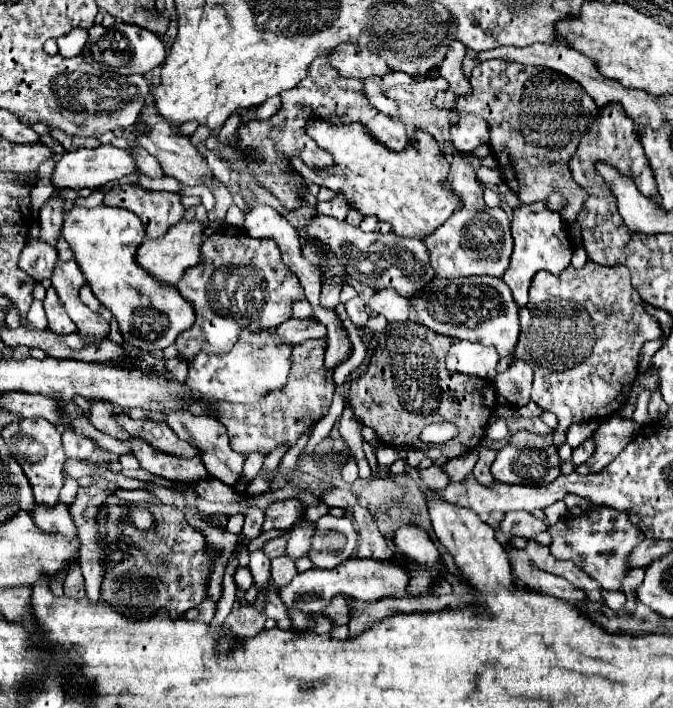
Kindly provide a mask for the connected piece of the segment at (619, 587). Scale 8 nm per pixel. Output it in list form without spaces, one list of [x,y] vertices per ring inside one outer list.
[[[597,505],[579,517],[563,519],[551,525],[551,553],[557,559],[569,559],[579,565],[587,575],[599,581],[599,585],[607,591],[623,591],[623,579],[633,569],[629,567],[629,555],[641,539],[645,539],[643,531],[629,519],[627,511],[617,511],[613,507]]]

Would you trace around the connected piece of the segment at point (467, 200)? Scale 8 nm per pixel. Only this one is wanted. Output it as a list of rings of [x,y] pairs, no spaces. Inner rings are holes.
[[[456,150],[457,158],[450,165],[449,187],[461,195],[461,211],[455,211],[429,239],[423,239],[431,267],[437,277],[467,277],[467,275],[491,275],[503,277],[509,267],[509,259],[513,253],[513,237],[511,237],[511,221],[507,213],[499,207],[491,209],[483,201],[481,183],[475,179],[475,169],[467,165],[462,152]]]

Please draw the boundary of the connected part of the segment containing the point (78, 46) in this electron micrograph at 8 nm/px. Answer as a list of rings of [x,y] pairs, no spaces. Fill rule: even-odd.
[[[73,29],[71,33],[63,35],[57,39],[57,45],[59,45],[59,53],[63,57],[75,57],[75,55],[81,55],[83,49],[85,49],[85,41],[87,41],[87,31],[85,29]]]

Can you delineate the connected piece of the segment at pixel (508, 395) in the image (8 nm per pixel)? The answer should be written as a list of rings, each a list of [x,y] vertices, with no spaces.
[[[513,359],[507,367],[507,371],[497,373],[493,385],[495,391],[507,399],[509,405],[523,407],[531,399],[531,381],[533,381],[533,369],[523,359]]]

